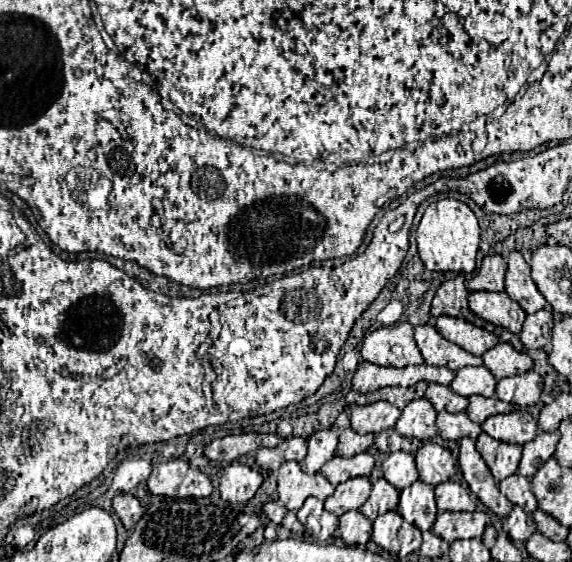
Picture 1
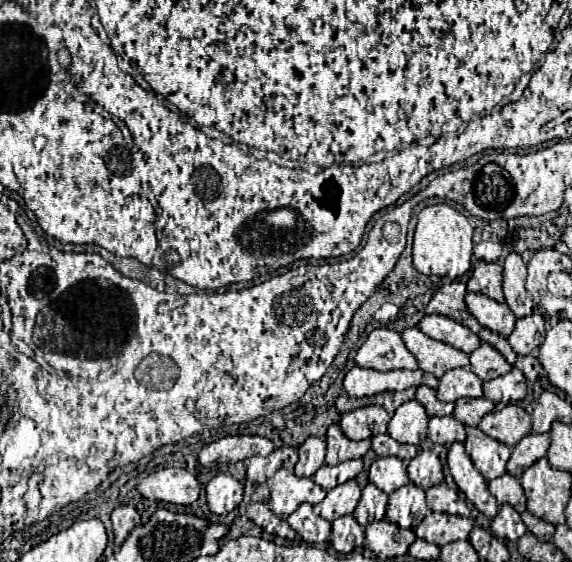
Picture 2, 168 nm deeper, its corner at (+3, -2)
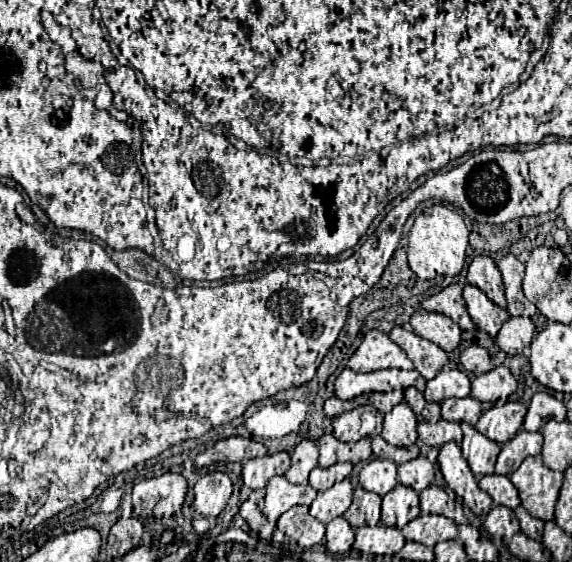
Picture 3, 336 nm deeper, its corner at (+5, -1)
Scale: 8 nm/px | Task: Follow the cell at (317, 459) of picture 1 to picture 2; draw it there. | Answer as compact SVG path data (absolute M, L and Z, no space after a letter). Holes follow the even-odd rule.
M306 438L306 442L298 448L300 460L296 462L294 474L298 478L310 478L322 464L324 464L324 456L326 456L326 442L322 438Z

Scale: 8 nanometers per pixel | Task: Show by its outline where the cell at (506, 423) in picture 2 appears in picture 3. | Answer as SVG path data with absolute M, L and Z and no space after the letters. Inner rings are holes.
M518 401L496 405L482 413L476 429L496 443L510 441L522 427L526 417L526 407Z

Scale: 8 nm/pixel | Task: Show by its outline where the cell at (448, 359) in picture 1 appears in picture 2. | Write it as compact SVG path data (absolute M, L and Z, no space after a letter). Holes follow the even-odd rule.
M406 328L402 340L410 354L418 360L420 370L440 378L444 372L460 366L468 366L468 356L462 350L456 350L444 342L428 338L418 328Z

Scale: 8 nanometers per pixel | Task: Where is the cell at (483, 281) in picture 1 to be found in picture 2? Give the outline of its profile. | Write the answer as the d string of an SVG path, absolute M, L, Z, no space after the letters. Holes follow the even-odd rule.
M478 260L472 266L472 276L468 280L468 292L480 292L496 302L504 302L502 266L498 262Z

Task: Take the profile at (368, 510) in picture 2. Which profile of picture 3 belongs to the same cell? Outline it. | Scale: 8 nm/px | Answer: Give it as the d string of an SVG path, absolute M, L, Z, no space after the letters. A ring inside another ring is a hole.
M362 487L354 489L354 501L344 513L352 529L362 527L362 525L378 525L380 523L380 503L382 497L376 493L370 493Z

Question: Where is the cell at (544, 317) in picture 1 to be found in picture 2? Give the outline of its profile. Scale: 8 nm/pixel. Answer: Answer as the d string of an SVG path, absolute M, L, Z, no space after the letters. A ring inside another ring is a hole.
M532 314L516 320L516 328L506 340L516 354L530 354L534 348L540 346L540 342L544 342L544 334L544 316Z

